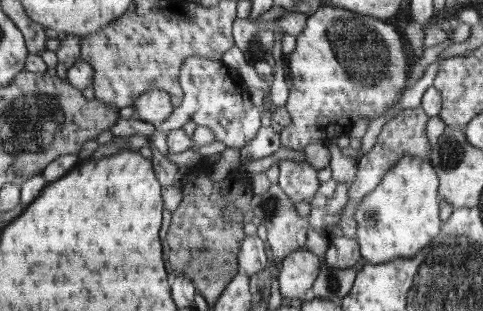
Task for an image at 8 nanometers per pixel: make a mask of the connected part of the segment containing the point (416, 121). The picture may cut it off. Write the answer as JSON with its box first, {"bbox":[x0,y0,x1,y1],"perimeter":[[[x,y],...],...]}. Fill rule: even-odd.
{"bbox":[340,108,432,238],"perimeter":[[[421,108],[404,109],[398,112],[396,117],[388,120],[382,127],[376,143],[367,154],[357,162],[357,179],[353,181],[351,187],[348,187],[349,200],[344,206],[340,226],[342,229],[341,236],[347,238],[356,238],[356,220],[354,217],[357,205],[364,199],[364,196],[371,192],[383,178],[383,175],[405,156],[413,156],[415,158],[429,159],[432,155],[432,147],[428,143],[426,135],[426,126],[430,116]]]}

